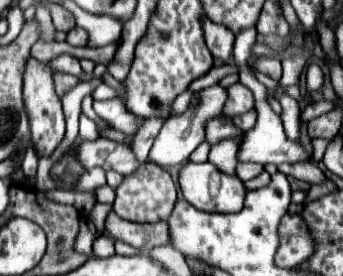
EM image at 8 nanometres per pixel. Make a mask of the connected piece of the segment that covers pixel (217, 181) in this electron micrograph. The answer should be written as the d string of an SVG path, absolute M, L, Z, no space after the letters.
M210 162L184 164L180 188L192 206L206 212L240 212L246 196L244 182L236 174L228 176Z

